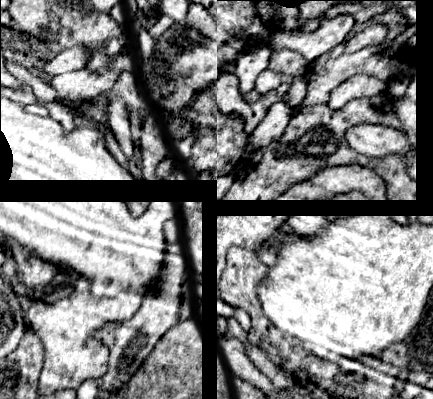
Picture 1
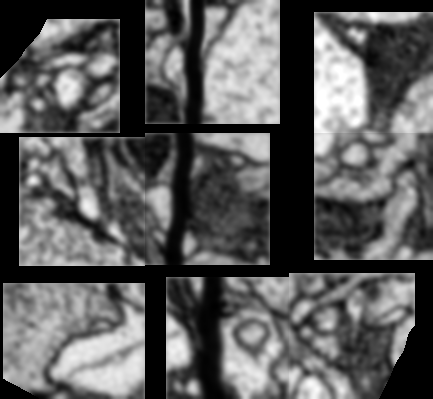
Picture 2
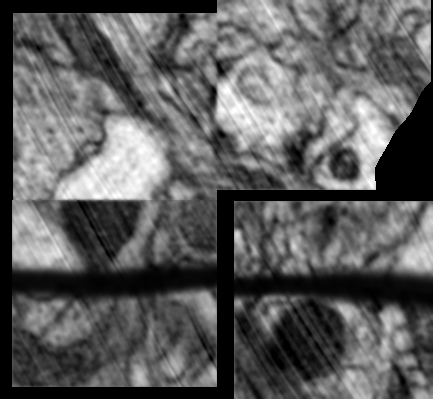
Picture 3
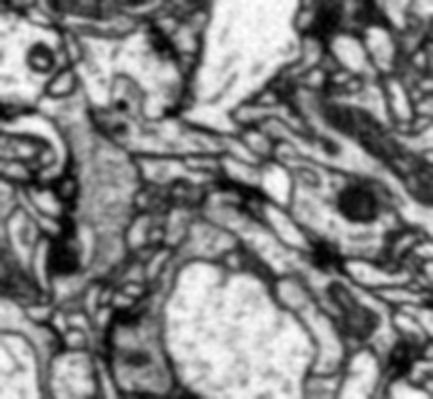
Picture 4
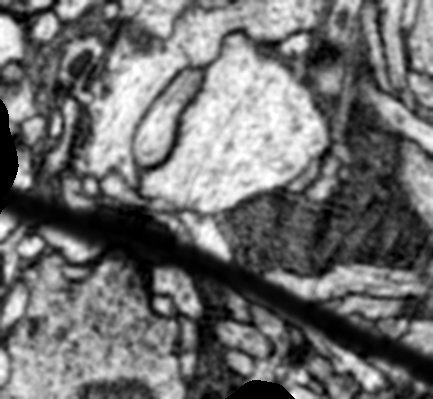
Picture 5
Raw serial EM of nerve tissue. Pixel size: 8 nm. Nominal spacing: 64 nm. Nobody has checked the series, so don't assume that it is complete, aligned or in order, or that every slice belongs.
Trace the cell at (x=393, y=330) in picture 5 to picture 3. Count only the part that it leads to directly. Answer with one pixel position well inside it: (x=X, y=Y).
(x=361, y=39)

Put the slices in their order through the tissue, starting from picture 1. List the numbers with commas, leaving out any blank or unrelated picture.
1, 4, 3, 2, 5

